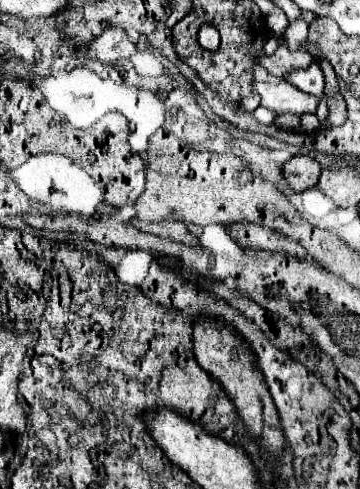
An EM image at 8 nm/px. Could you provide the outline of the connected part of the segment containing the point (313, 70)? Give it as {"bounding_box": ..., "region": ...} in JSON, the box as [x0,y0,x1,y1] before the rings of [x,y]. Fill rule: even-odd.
{"bounding_box":[284,62,324,98],"region":[[[312,62],[306,70],[290,70],[284,74],[284,80],[298,90],[312,94],[316,98],[322,98],[324,94],[324,74],[318,66],[318,62]]]}

